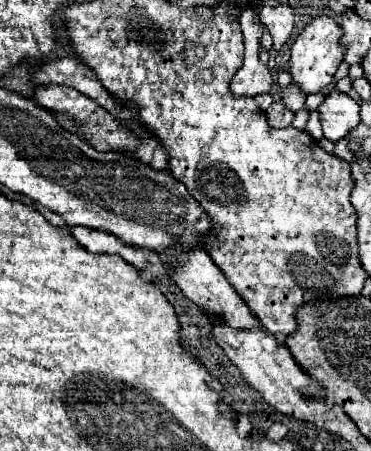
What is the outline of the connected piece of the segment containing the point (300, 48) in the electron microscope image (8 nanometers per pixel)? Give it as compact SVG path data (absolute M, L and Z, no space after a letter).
M315 17L301 31L301 35L295 39L291 47L291 69L289 69L297 87L301 87L305 93L319 93L333 81L333 75L345 55L345 49L341 47L341 37L343 37L341 25L329 17L323 19Z

